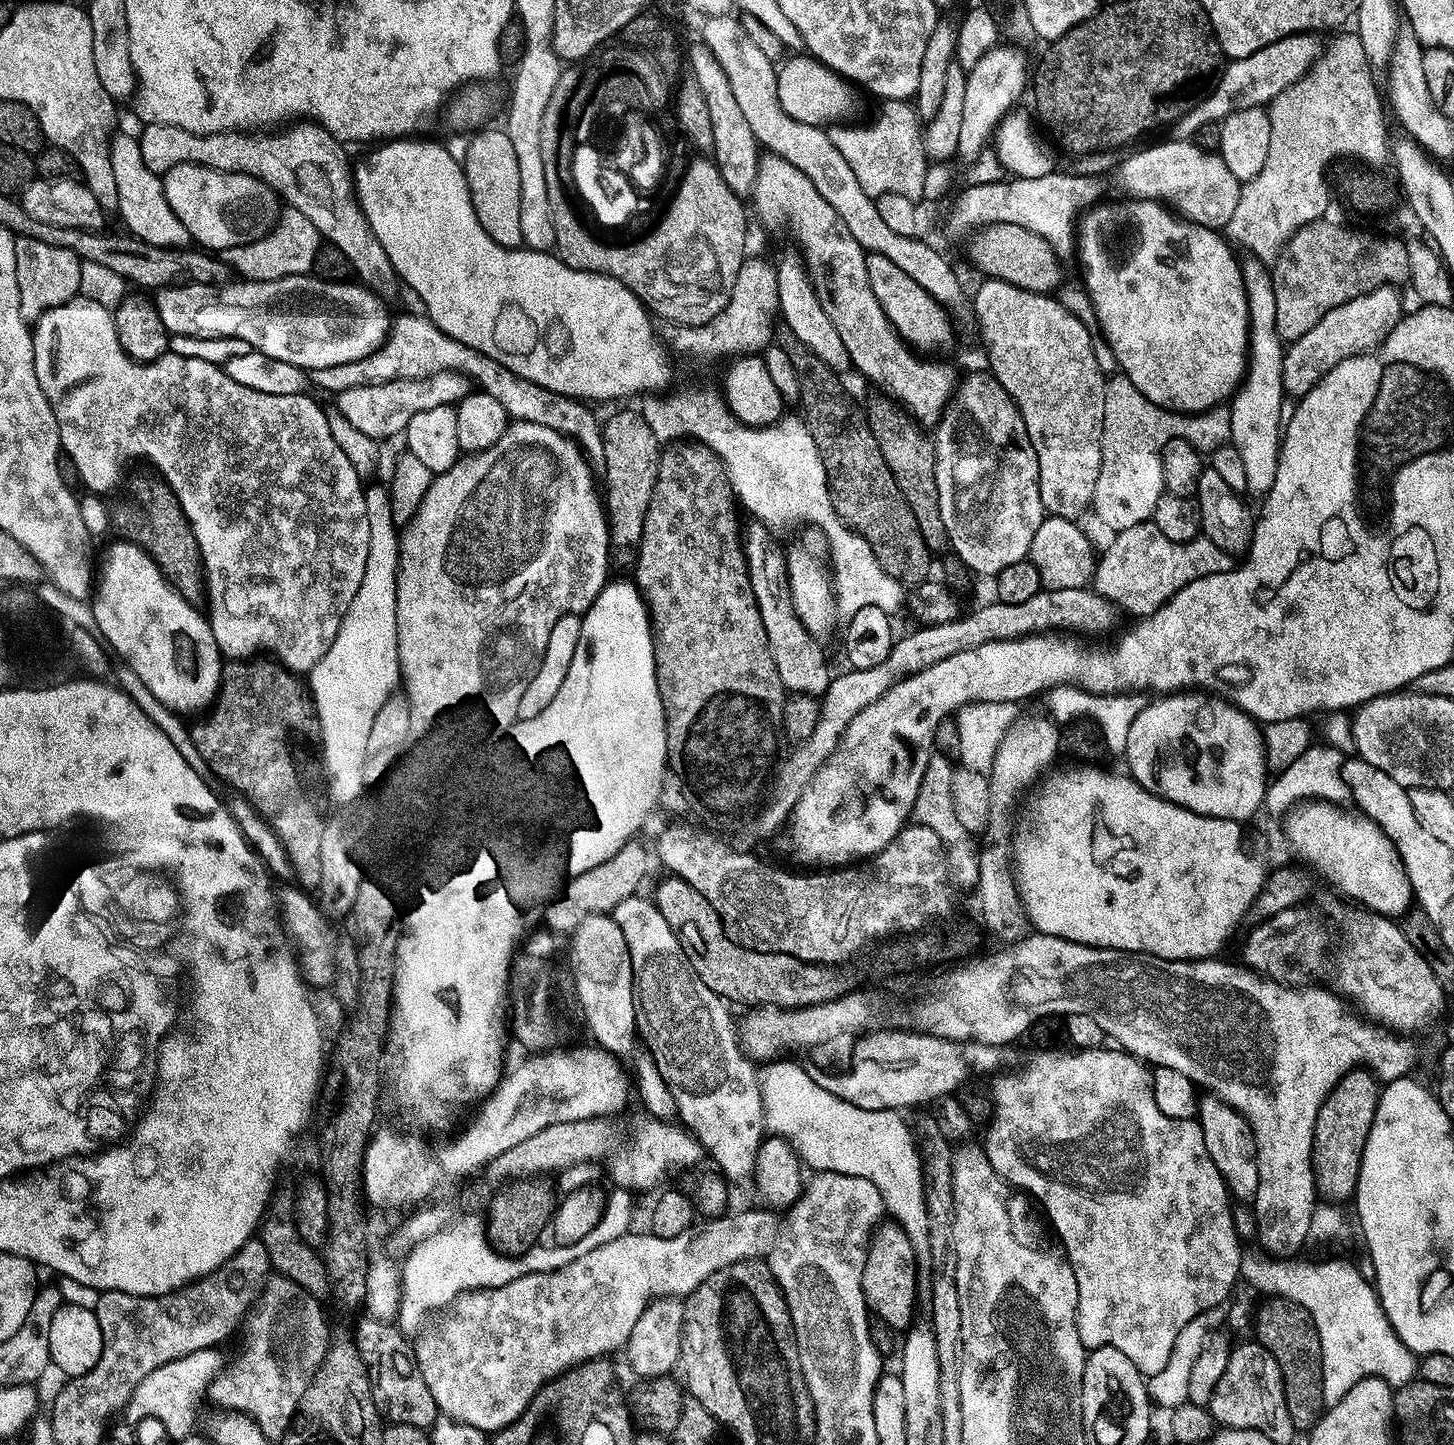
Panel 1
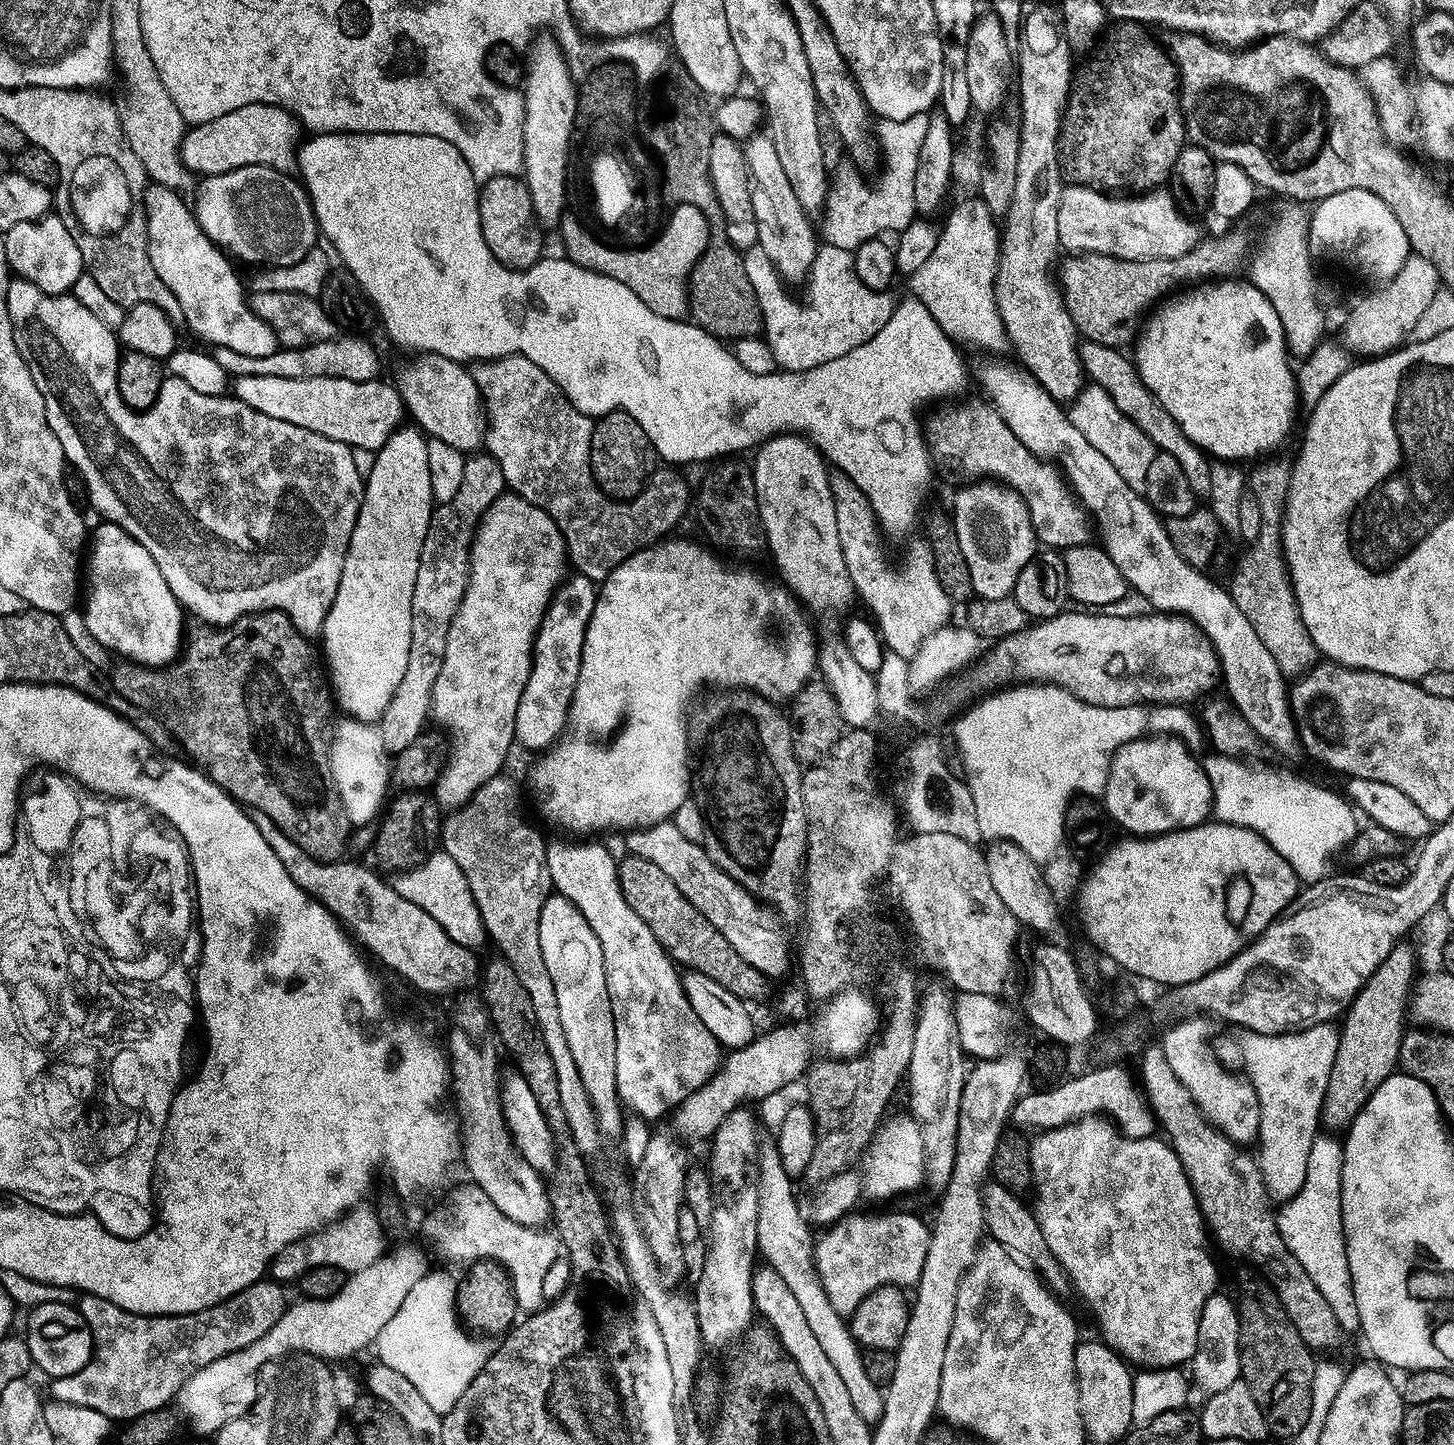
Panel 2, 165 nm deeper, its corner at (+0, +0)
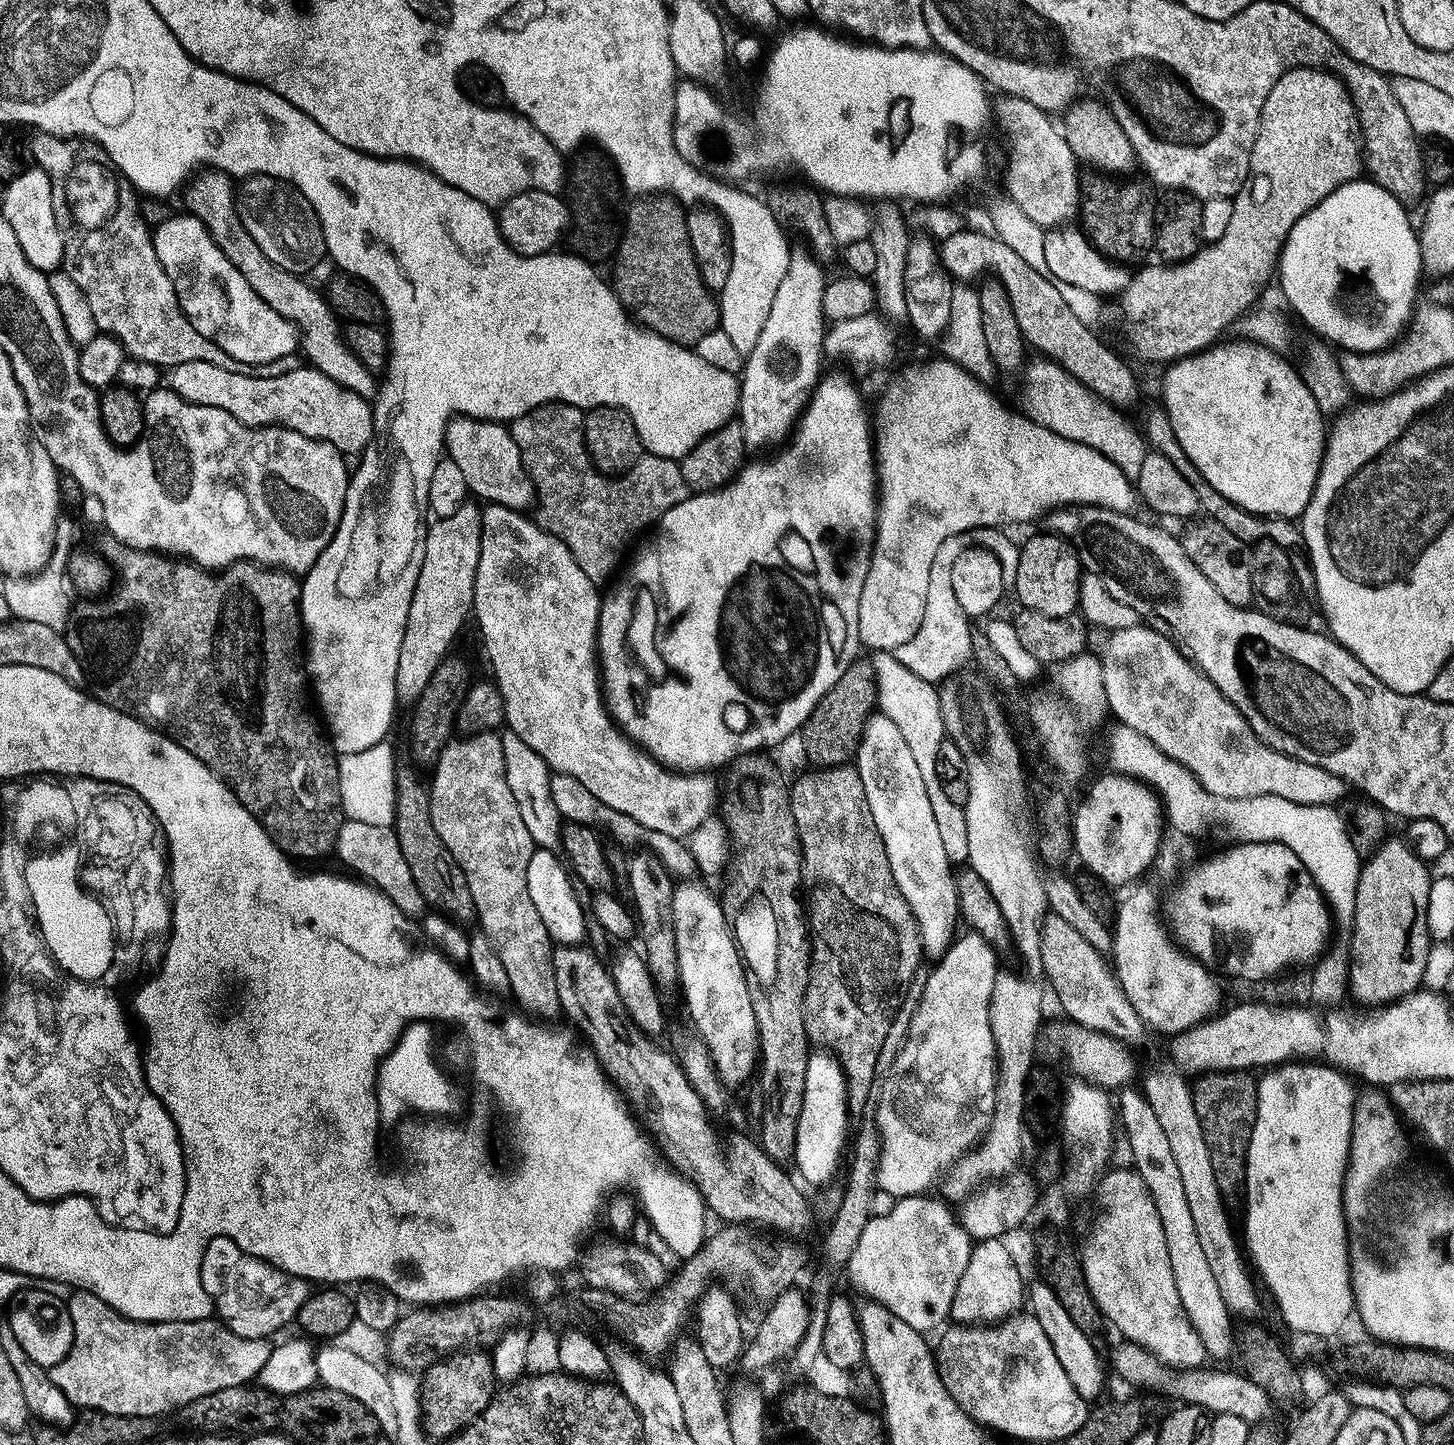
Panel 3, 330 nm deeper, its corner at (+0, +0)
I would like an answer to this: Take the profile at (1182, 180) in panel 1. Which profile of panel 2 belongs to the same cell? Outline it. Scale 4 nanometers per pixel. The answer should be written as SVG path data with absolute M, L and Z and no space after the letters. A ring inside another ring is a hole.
M1068 184L1058 202L1058 238L1061 249L1072 254L1097 252L1119 260L1169 260L1178 258L1200 243L1202 233L1192 220L1176 212L1176 200L1165 190L1148 190L1143 194L1109 194L1098 188Z

